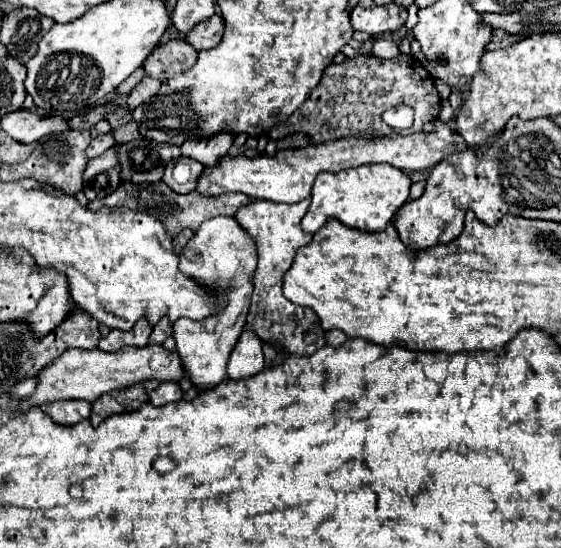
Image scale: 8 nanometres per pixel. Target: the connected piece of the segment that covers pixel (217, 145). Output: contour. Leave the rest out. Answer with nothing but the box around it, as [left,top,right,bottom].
[182,131,234,167]

